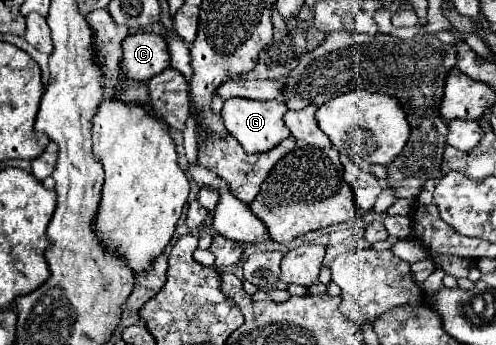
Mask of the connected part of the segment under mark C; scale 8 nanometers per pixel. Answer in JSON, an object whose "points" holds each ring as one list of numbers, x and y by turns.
{"points":[[150,32,130,34,122,42,122,60,118,66,124,80,148,82,152,76,170,66,166,42,162,42,162,36]]}

